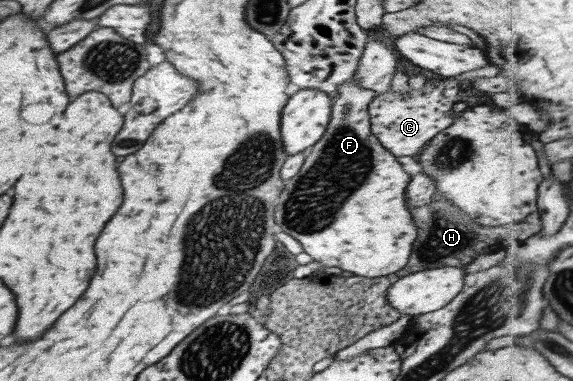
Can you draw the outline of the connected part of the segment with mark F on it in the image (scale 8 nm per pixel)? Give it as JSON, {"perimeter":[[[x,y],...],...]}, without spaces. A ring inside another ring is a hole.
{"perimeter":[[[353,77],[337,87],[337,98],[332,100],[329,124],[323,136],[310,148],[298,173],[284,182],[273,213],[279,229],[299,242],[303,252],[313,261],[323,267],[339,267],[341,271],[364,278],[382,278],[405,267],[415,239],[415,227],[403,201],[409,176],[370,133],[367,104],[374,94],[369,89],[361,89],[359,83],[355,85]],[[339,215],[347,215],[351,221],[337,223]]]}

